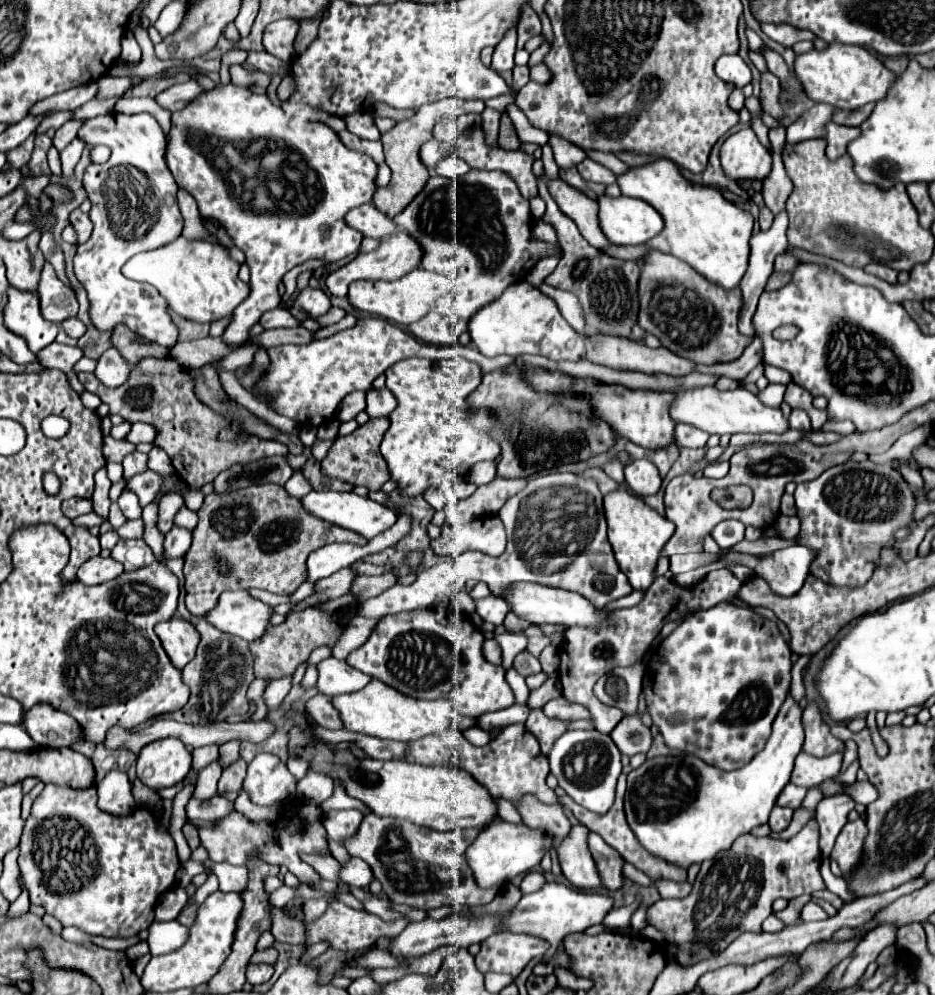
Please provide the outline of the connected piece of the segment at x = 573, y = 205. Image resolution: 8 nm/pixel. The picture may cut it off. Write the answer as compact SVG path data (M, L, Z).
M561 179L551 181L549 193L551 193L551 197L555 199L555 203L559 205L559 209L577 223L581 235L583 235L595 249L605 251L605 249L611 245L611 243L607 241L605 233L603 233L601 227L599 227L599 205L597 205L597 201L589 199L587 195L583 195L581 191L577 191L577 189L573 189L571 185L563 183Z

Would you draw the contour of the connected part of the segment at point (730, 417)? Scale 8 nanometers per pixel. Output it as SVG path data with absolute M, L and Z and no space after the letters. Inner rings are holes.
M715 387L677 391L675 405L671 407L671 415L677 423L691 423L699 429L707 429L707 433L715 435L733 435L733 433L787 433L789 419L783 415L779 407L767 407L761 403L757 395L751 391L737 387L735 391L717 391Z

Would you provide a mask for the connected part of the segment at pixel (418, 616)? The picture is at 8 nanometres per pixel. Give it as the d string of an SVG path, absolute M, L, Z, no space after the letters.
M433 607L433 611L417 609L417 611L413 611L413 617L381 617L381 619L379 619L379 623L377 623L377 627L373 629L371 637L367 639L367 643L365 643L365 645L361 645L359 649L355 649L355 651L347 657L347 663L349 663L351 667L359 669L361 673L367 673L369 677L375 677L375 679L383 681L385 685L389 685L389 687L397 689L399 693L403 693L403 695L407 695L407 697L425 699L425 701L445 697L445 699L453 701L453 705L455 705L455 711L457 711L457 713L461 713L461 715L465 715L465 717L479 717L479 715L489 713L489 711L507 709L507 707L511 707L511 705L515 703L515 695L511 693L511 687L509 687L509 685L507 685L507 681L505 681L505 669L503 669L501 665L491 665L491 663L483 657L483 653L481 653L481 645L483 645L483 641L485 641L483 633L481 633L479 629L475 629L475 625L469 621L469 617L449 617L449 611L447 611L447 609L443 609L443 607Z

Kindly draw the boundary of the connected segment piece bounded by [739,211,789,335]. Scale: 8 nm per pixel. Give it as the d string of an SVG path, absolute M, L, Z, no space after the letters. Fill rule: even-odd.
M781 211L775 215L773 225L767 231L759 231L757 235L751 237L751 255L749 255L749 267L747 273L741 281L741 291L743 291L743 309L739 315L739 331L743 335L753 335L751 329L751 319L757 309L759 295L763 293L763 287L773 273L775 257L783 253L787 245L787 211Z

